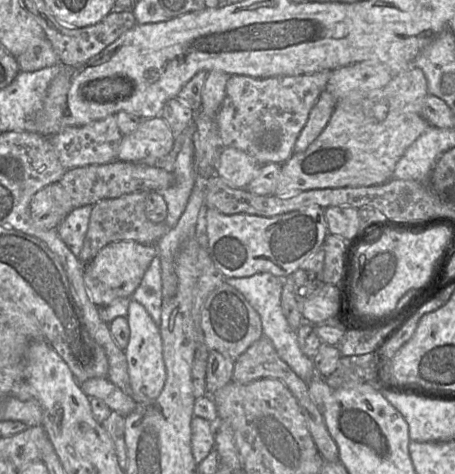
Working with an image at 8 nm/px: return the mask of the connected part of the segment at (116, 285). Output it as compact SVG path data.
M117 241L103 247L98 254L84 266L84 284L91 301L97 307L111 304L122 298L131 299L140 286L143 276L157 255L155 244L142 244L135 241Z

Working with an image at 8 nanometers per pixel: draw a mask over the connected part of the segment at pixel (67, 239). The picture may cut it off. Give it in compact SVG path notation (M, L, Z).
M85 205L71 211L57 227L57 233L70 251L79 258L89 225L93 205Z

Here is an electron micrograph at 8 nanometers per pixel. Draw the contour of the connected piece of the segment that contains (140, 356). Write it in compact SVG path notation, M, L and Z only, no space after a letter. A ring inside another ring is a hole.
M130 300L125 318L130 329L129 341L123 349L129 380L129 393L137 402L152 401L161 394L166 381L166 367L159 325L148 311L135 300Z

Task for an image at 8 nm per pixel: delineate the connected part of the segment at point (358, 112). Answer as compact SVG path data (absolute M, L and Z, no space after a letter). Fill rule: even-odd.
M411 67L395 75L381 88L354 90L337 100L331 118L320 135L304 151L293 153L282 164L273 195L286 197L314 189L370 187L386 183L392 179L395 166L407 148L430 126L422 116L427 95L427 79L424 72L420 68Z

